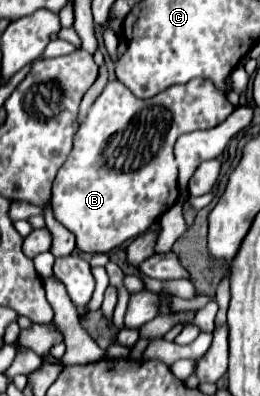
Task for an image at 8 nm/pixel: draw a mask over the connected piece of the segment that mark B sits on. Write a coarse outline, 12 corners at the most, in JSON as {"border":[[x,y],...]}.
{"border":[[205,79],[107,83],[53,181],[91,255],[179,197],[177,137],[235,107]]}

